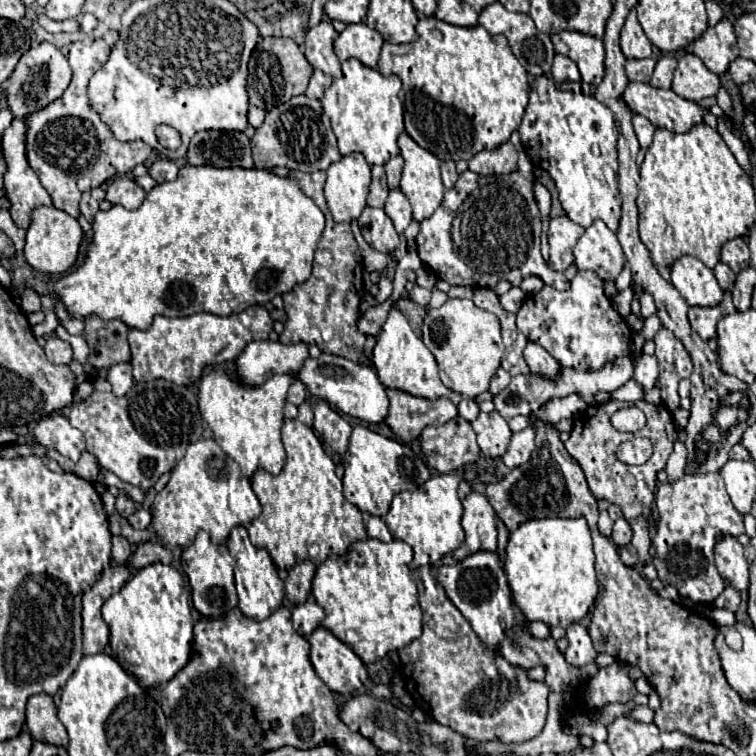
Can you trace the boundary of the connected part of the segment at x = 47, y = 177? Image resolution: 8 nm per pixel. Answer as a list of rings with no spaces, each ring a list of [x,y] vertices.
[[[103,39],[77,41],[69,49],[69,65],[73,69],[73,81],[61,99],[53,101],[45,109],[29,117],[27,131],[27,159],[29,165],[39,175],[43,187],[53,199],[53,205],[71,217],[79,217],[79,197],[77,179],[81,175],[91,175],[93,185],[105,183],[115,173],[129,173],[135,165],[145,163],[151,155],[151,147],[143,141],[119,141],[111,135],[111,129],[99,119],[97,111],[91,111],[87,103],[87,83],[103,63],[109,59],[109,45]]]

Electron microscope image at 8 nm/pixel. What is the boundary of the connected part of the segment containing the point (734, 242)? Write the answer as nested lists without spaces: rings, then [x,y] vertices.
[[[741,237],[727,241],[721,247],[721,261],[727,263],[735,273],[739,273],[743,267],[749,265],[749,247],[747,247],[747,243]]]

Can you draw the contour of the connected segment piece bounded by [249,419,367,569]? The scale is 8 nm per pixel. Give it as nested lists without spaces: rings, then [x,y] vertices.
[[[285,419],[281,437],[287,451],[283,471],[271,475],[265,469],[257,469],[251,477],[263,511],[251,523],[249,537],[255,547],[269,551],[277,567],[291,569],[295,563],[307,559],[319,565],[329,555],[343,555],[353,541],[367,539],[363,515],[357,505],[345,499],[335,465],[311,427],[299,419]]]

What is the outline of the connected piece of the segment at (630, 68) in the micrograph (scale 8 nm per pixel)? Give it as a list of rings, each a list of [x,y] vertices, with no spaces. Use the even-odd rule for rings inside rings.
[[[647,57],[647,59],[629,59],[625,63],[625,71],[627,71],[627,79],[629,81],[641,81],[641,83],[649,83],[653,69],[655,69],[655,59]]]

